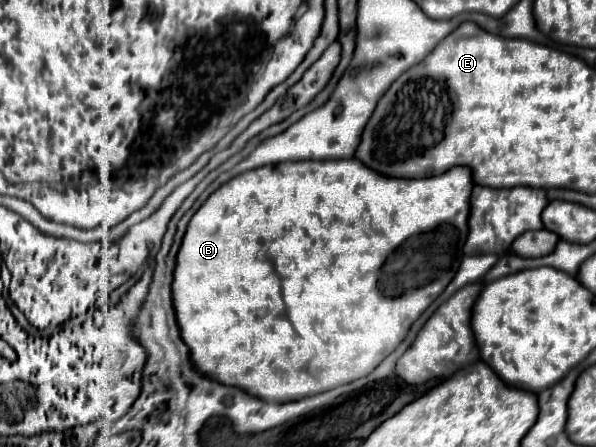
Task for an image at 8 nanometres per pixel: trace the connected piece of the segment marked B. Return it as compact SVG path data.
M355 159L287 161L233 177L191 217L177 253L171 297L179 335L189 347L193 367L217 383L239 387L253 397L273 403L311 397L365 377L405 339L411 323L443 293L457 273L463 257L463 239L467 237L467 195L471 189L473 181L467 167L453 167L427 179L385 179L383 175L373 175L373 171L367 171Z

